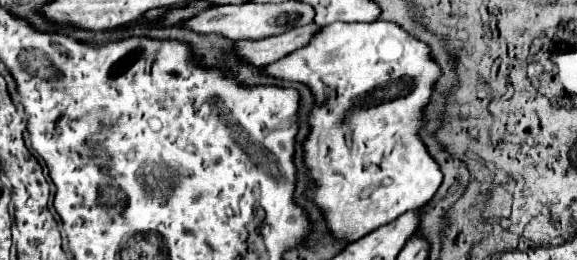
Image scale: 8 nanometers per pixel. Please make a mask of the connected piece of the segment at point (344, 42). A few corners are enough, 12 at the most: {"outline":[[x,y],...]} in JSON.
{"outline":[[395,22],[269,64],[311,86],[307,196],[355,242],[427,204],[441,78]]}

